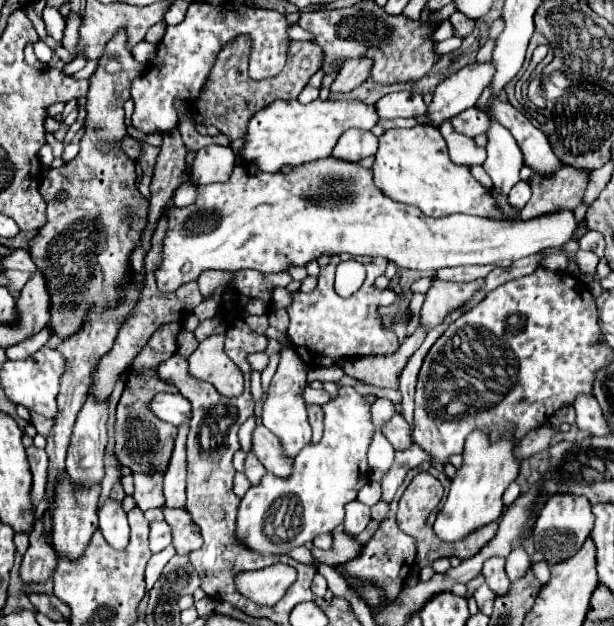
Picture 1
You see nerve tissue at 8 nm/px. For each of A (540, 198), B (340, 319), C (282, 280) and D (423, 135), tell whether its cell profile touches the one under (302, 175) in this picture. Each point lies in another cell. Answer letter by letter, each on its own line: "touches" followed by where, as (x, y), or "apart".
A: touches (544, 214)
B: touches (361, 256)
C: touches (274, 272)
D: touches (421, 210)

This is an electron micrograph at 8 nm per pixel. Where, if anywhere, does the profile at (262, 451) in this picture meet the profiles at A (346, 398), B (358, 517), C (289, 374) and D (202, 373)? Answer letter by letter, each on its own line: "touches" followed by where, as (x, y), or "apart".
A: touches (284, 478)
B: apart
C: touches (280, 441)
D: apart

